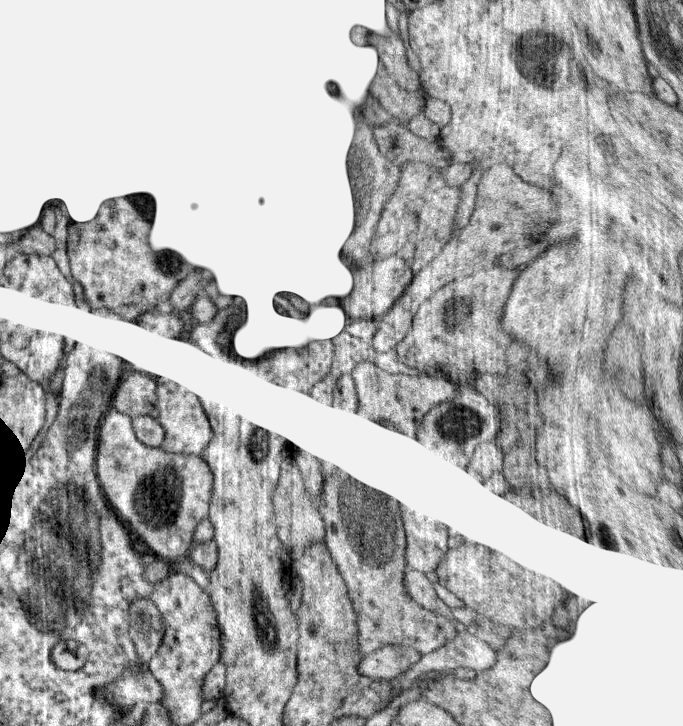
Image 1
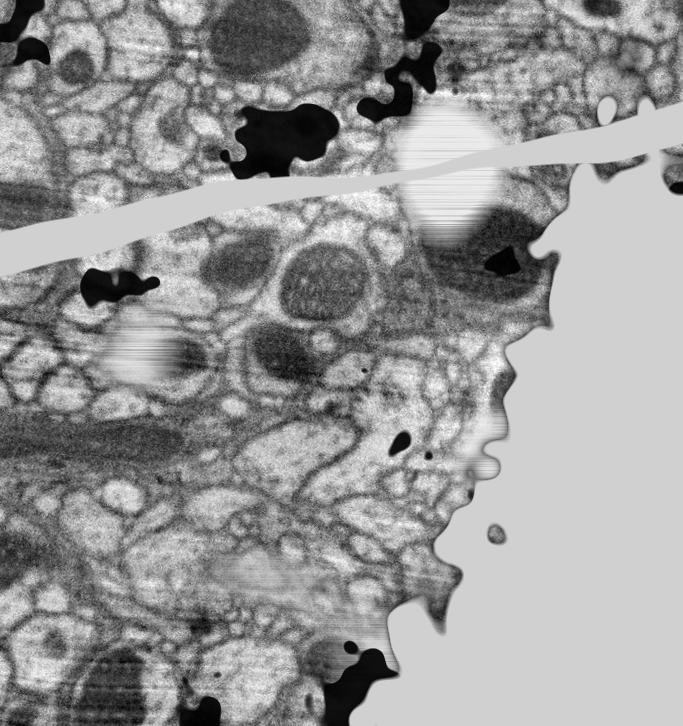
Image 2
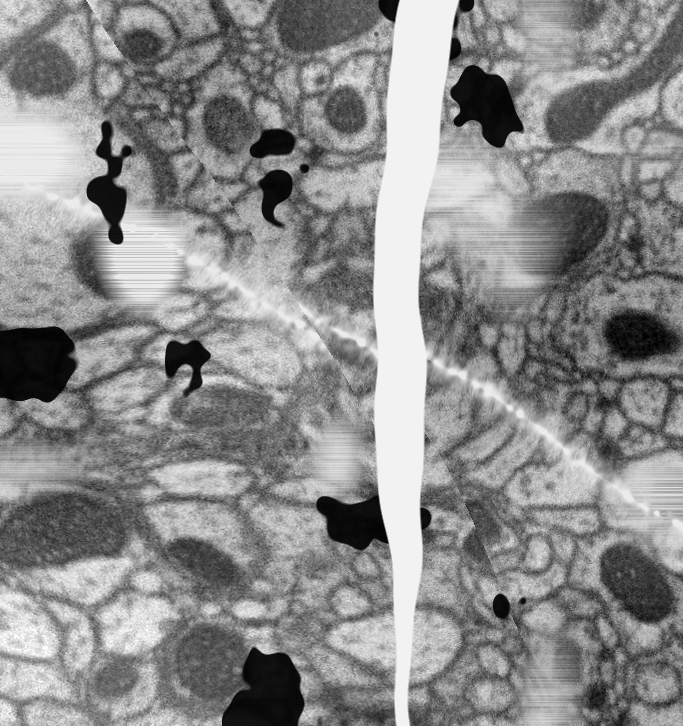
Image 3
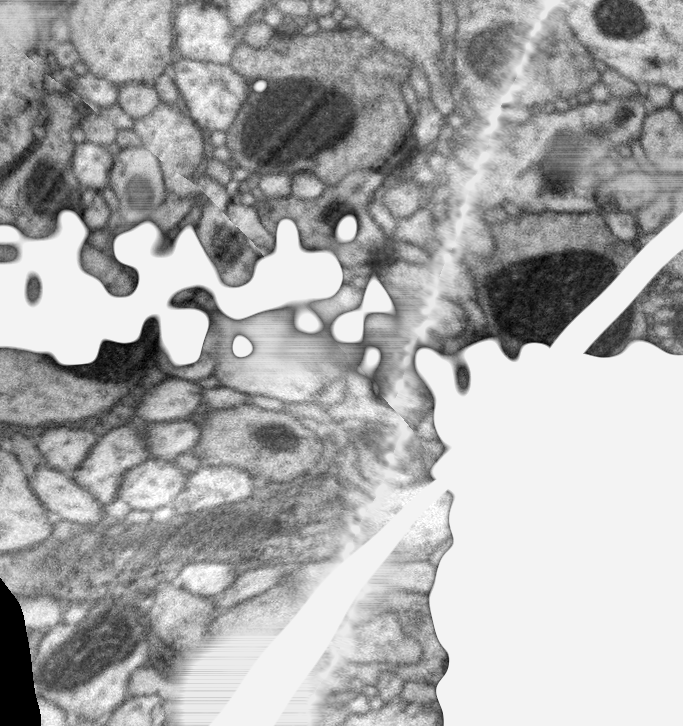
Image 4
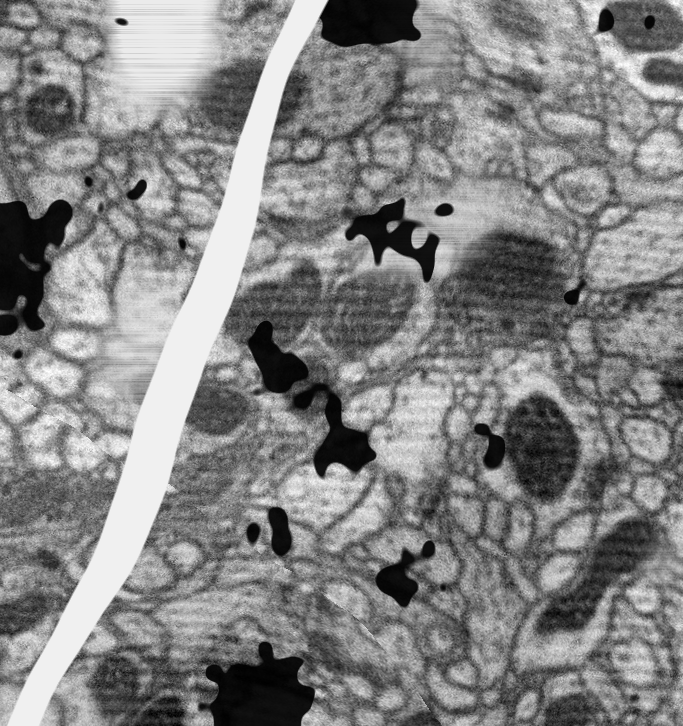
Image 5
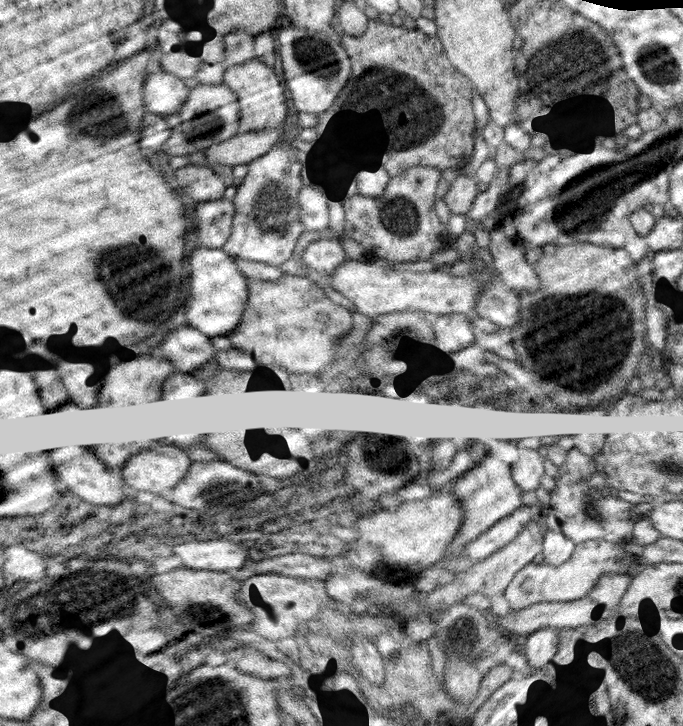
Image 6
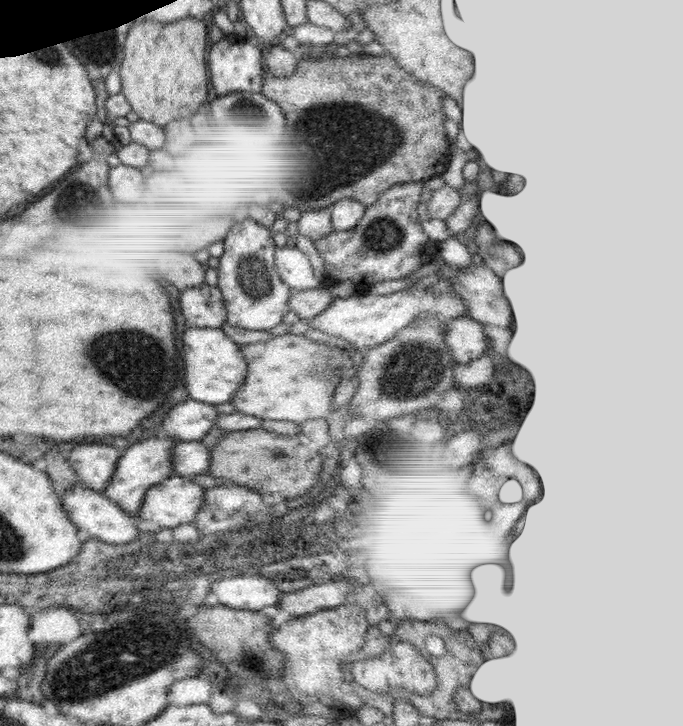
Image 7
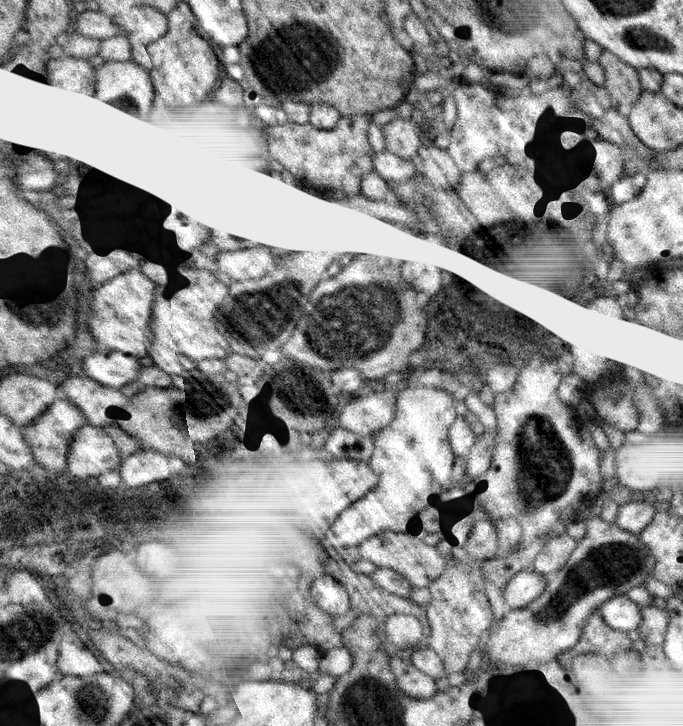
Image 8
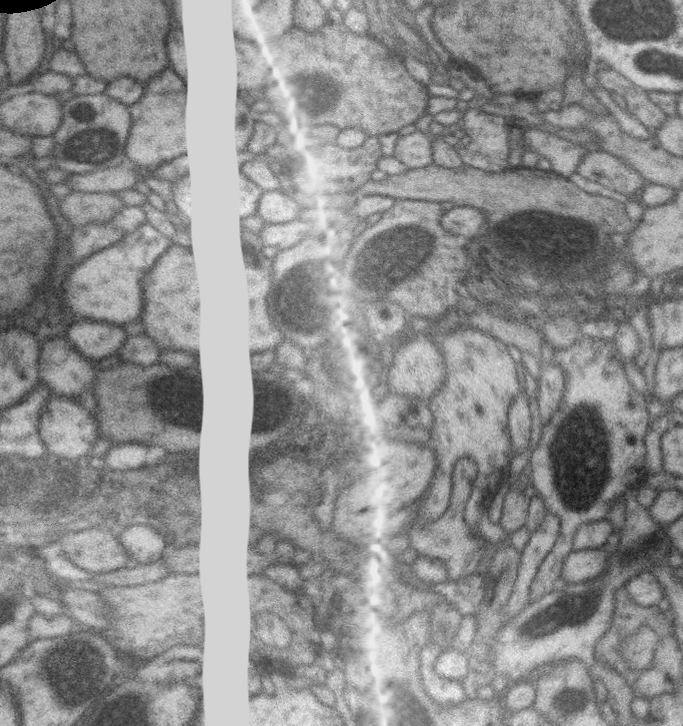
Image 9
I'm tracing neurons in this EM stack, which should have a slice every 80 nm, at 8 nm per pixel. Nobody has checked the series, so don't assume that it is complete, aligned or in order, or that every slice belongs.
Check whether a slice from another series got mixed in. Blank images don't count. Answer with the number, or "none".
1

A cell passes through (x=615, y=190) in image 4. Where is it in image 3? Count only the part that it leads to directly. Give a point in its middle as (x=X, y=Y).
(x=657, y=144)

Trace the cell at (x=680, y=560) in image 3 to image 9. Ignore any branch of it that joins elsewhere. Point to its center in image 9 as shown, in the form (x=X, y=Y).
(x=643, y=589)

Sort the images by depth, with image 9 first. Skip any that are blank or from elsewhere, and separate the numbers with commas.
9, 5, 8, 2, 4, 7, 6, 3

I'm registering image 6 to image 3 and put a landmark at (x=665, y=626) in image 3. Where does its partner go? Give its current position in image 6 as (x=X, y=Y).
(x=671, y=710)

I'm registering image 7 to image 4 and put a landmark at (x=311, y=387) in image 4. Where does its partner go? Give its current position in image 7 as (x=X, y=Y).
(x=310, y=403)

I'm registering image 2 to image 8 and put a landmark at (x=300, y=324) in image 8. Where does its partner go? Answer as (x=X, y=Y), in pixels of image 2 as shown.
(x=275, y=278)

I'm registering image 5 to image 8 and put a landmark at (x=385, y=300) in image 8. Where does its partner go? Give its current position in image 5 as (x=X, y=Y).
(x=397, y=294)

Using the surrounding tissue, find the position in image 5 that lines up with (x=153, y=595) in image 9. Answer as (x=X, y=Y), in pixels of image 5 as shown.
(x=181, y=610)

